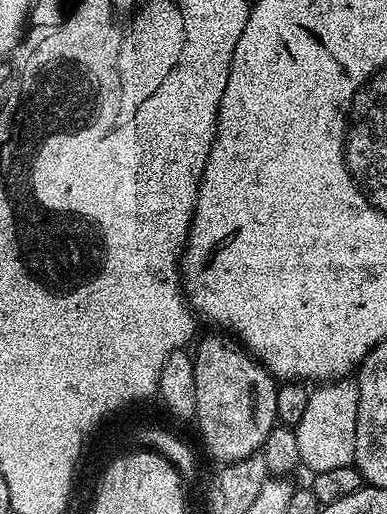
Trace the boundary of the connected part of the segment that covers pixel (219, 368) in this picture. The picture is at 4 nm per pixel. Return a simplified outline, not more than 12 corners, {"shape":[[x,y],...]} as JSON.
{"shape":[[237,338],[193,352],[198,431],[219,464],[261,452],[279,384]]}

